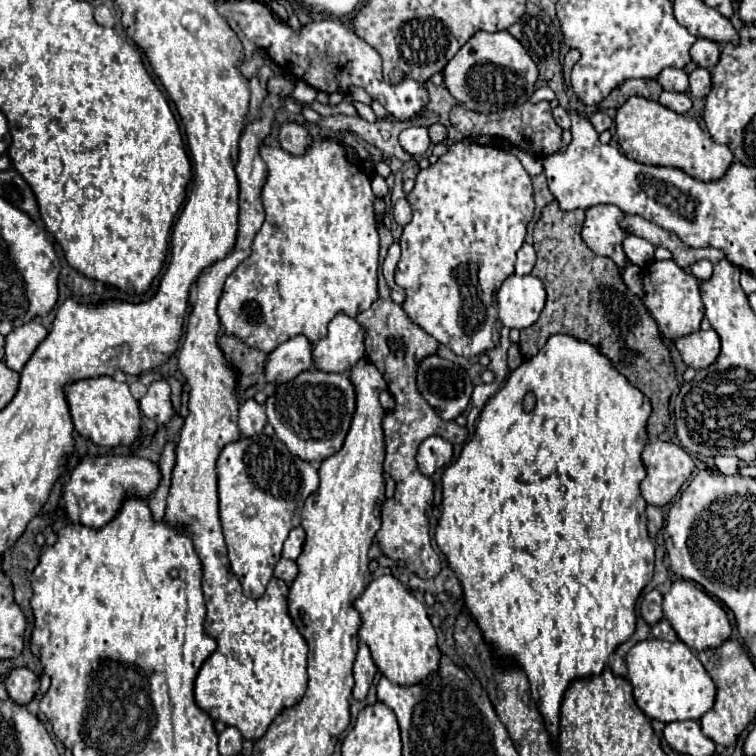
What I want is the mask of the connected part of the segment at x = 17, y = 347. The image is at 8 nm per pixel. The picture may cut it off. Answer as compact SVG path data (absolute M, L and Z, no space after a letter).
M28 322L20 328L14 328L8 336L6 336L6 356L4 356L4 364L14 370L20 372L22 366L30 360L30 356L34 354L34 350L38 348L38 344L46 338L46 328L38 322Z

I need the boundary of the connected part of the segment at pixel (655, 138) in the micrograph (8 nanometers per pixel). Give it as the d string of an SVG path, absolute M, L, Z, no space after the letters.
M630 96L624 102L624 106L618 108L614 122L616 122L618 144L624 150L624 154L626 156L632 154L632 158L642 164L674 166L684 170L688 176L696 180L710 182L722 178L734 160L730 148L724 144L716 144L710 138L710 134L698 126L694 118L676 114L666 106L662 106L660 102L642 96Z

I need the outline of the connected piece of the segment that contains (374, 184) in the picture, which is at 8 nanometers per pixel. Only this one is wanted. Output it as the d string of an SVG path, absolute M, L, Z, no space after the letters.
M374 174L371 177L371 187L374 195L378 198L383 198L389 192L389 187L386 183L386 179L378 174Z

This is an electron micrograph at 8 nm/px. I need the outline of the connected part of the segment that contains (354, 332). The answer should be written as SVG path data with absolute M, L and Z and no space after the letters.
M340 312L334 316L334 320L328 324L328 334L314 344L314 362L318 370L322 372L346 372L350 366L356 366L356 362L364 356L364 336L366 328L362 328L356 318L346 316Z

